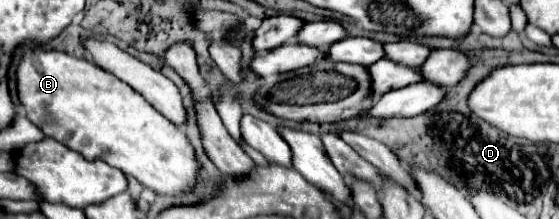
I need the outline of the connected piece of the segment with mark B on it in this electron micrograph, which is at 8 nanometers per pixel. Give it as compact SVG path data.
M28 49L18 65L18 97L26 111L26 117L38 125L46 137L52 137L70 149L78 149L86 159L102 157L108 165L124 171L126 175L134 175L144 187L156 191L158 195L182 195L198 185L200 177L200 161L186 133L168 121L162 113L158 113L136 89L128 83L120 81L112 73L94 65L92 61L72 57L62 51L44 51L44 49Z

